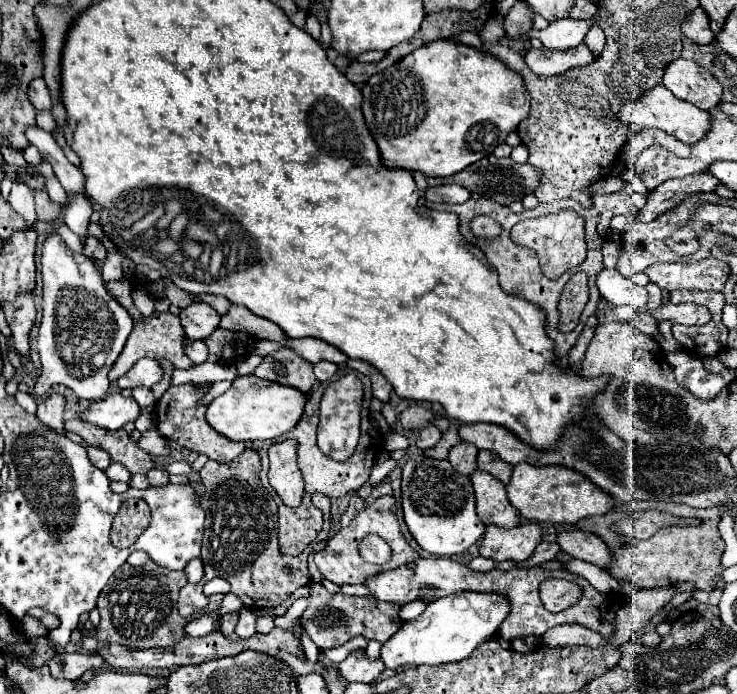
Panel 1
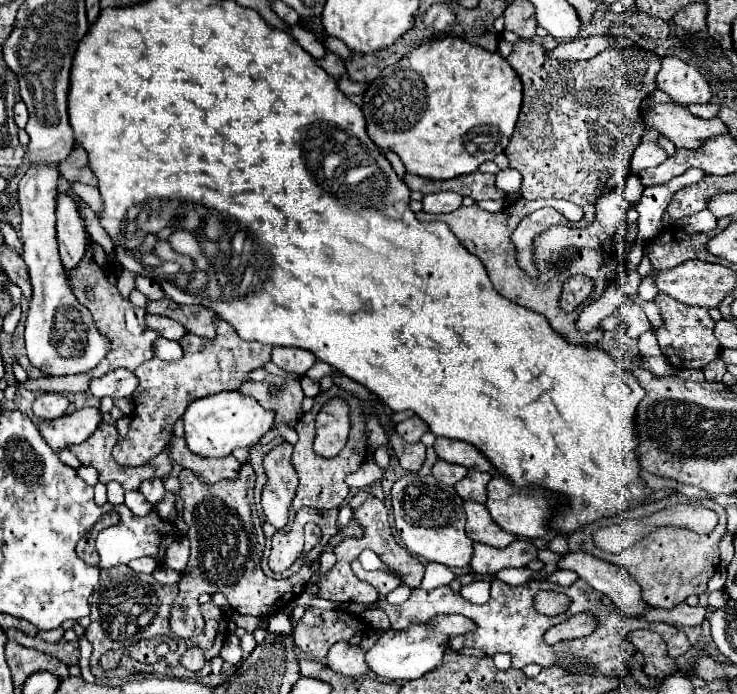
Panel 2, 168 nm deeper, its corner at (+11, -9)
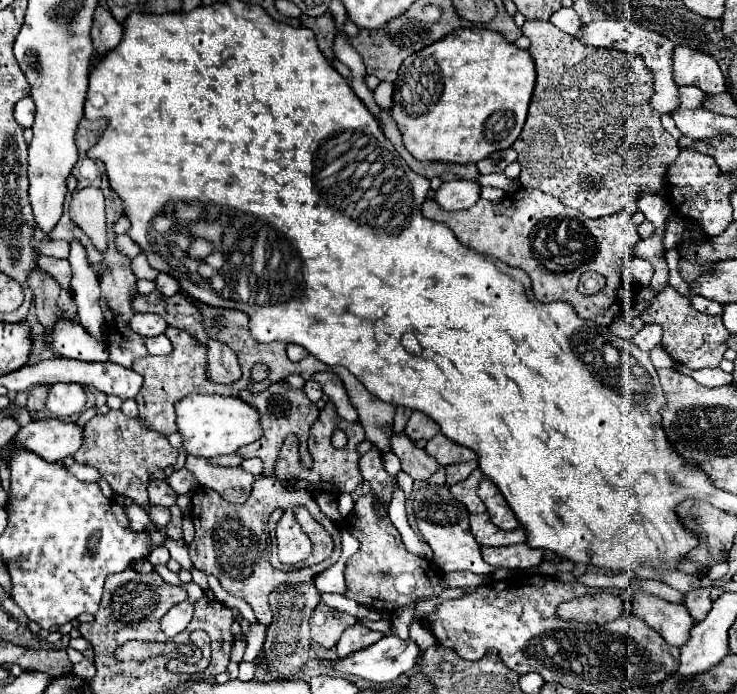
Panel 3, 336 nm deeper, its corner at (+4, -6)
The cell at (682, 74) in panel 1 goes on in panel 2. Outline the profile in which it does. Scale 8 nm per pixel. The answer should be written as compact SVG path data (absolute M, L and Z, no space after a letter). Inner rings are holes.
M664 58L662 68L656 76L656 86L666 92L672 102L690 106L690 104L706 104L712 96L706 78L686 62L678 58Z

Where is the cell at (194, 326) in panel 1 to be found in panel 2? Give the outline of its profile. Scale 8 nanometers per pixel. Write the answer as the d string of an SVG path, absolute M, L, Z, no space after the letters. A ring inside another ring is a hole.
M146 314L146 326L156 330L162 338L168 340L180 340L188 334L188 330L184 326L180 326L180 322L168 318L168 316L154 316L154 314Z

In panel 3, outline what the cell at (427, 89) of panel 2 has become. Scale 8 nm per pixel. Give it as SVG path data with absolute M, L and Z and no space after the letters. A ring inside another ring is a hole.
M461 27L403 61L399 79L395 81L391 115L399 125L405 147L415 159L477 163L495 151L511 147L517 141L527 117L533 87L535 63L527 49L509 43L499 31Z

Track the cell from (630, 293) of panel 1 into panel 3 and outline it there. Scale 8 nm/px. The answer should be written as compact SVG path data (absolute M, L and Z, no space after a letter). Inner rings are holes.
M645 325L637 335L635 335L635 345L643 351L651 351L661 345L661 327L659 325Z

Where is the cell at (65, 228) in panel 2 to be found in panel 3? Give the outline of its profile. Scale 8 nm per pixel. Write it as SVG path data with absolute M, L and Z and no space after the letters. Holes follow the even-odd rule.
M79 241L71 243L69 263L73 267L73 281L71 281L69 293L73 295L73 299L79 307L77 321L79 321L79 325L83 325L83 329L89 329L91 337L95 337L97 341L103 343L103 313L99 307L101 289L99 289L97 275L89 267L87 253L79 245Z

